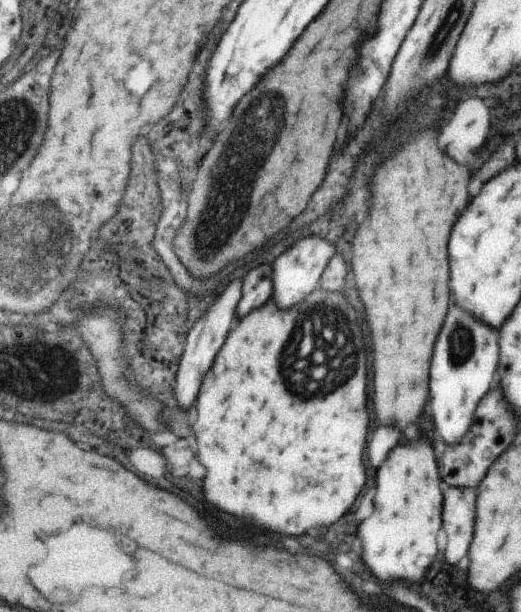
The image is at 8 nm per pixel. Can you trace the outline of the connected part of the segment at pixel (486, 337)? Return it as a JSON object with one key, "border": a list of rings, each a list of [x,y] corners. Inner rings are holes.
{"border":[[[453,304],[447,312],[447,324],[439,332],[435,368],[431,368],[431,418],[447,444],[458,443],[469,430],[479,401],[491,390],[497,366],[499,332]]]}

